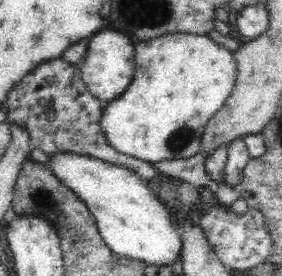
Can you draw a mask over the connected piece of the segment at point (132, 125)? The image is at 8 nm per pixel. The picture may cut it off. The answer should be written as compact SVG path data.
M166 34L140 42L134 58L134 80L118 100L102 106L100 128L116 152L142 162L192 158L200 154L204 128L224 106L234 80L232 52L208 36Z

